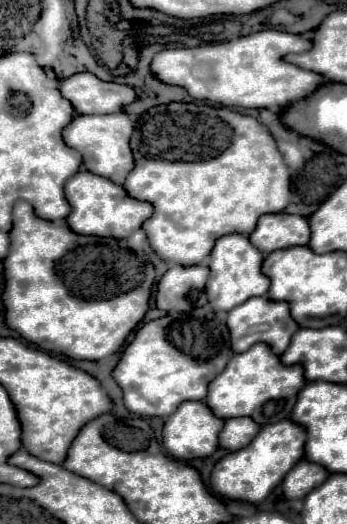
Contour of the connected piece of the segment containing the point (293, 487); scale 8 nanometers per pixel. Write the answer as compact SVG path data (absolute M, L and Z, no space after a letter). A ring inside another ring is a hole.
M307 458L299 460L293 470L283 478L283 494L285 498L305 498L313 488L321 486L327 480L329 472Z

